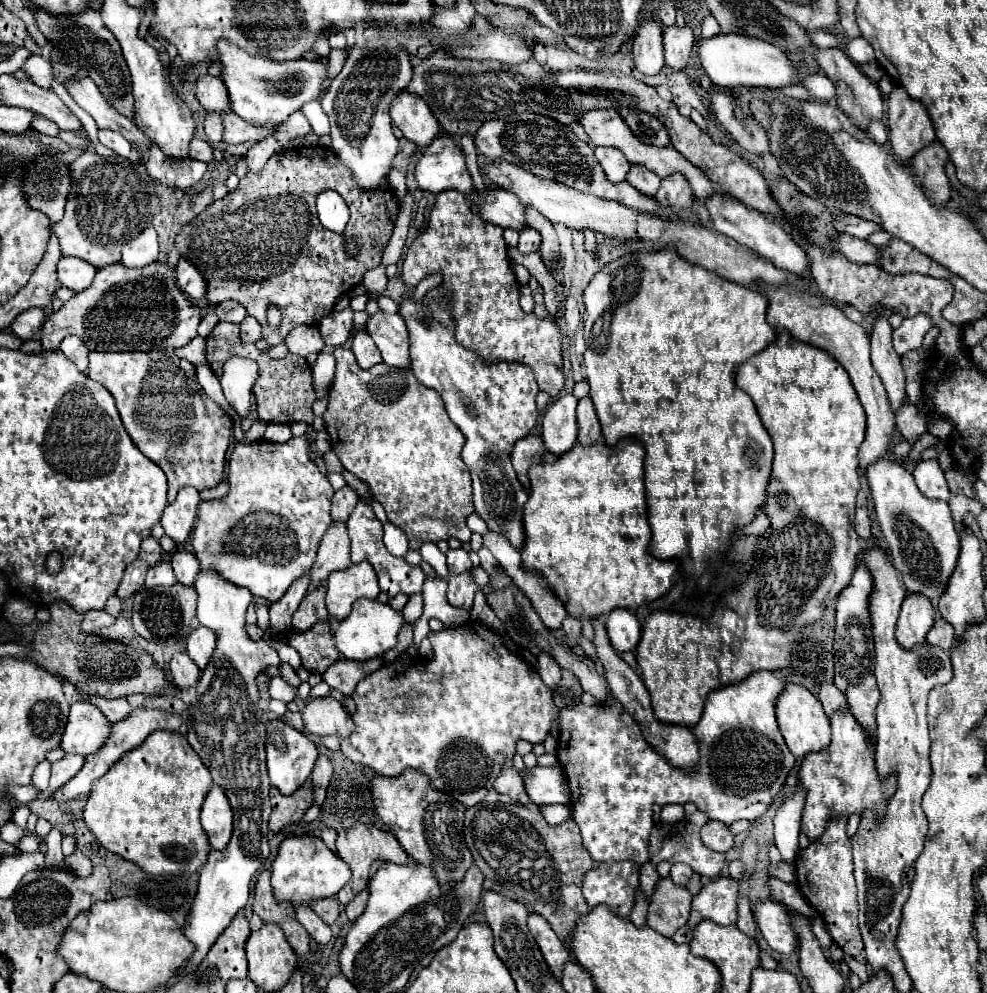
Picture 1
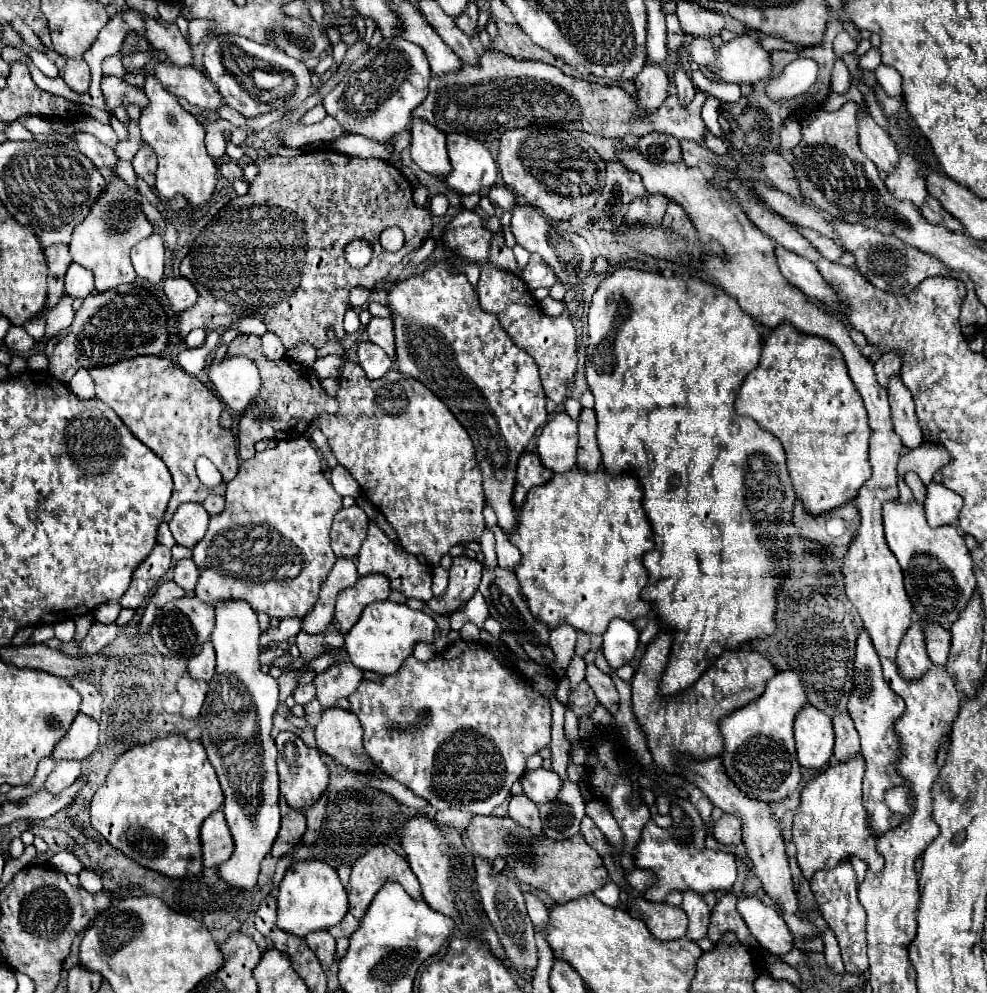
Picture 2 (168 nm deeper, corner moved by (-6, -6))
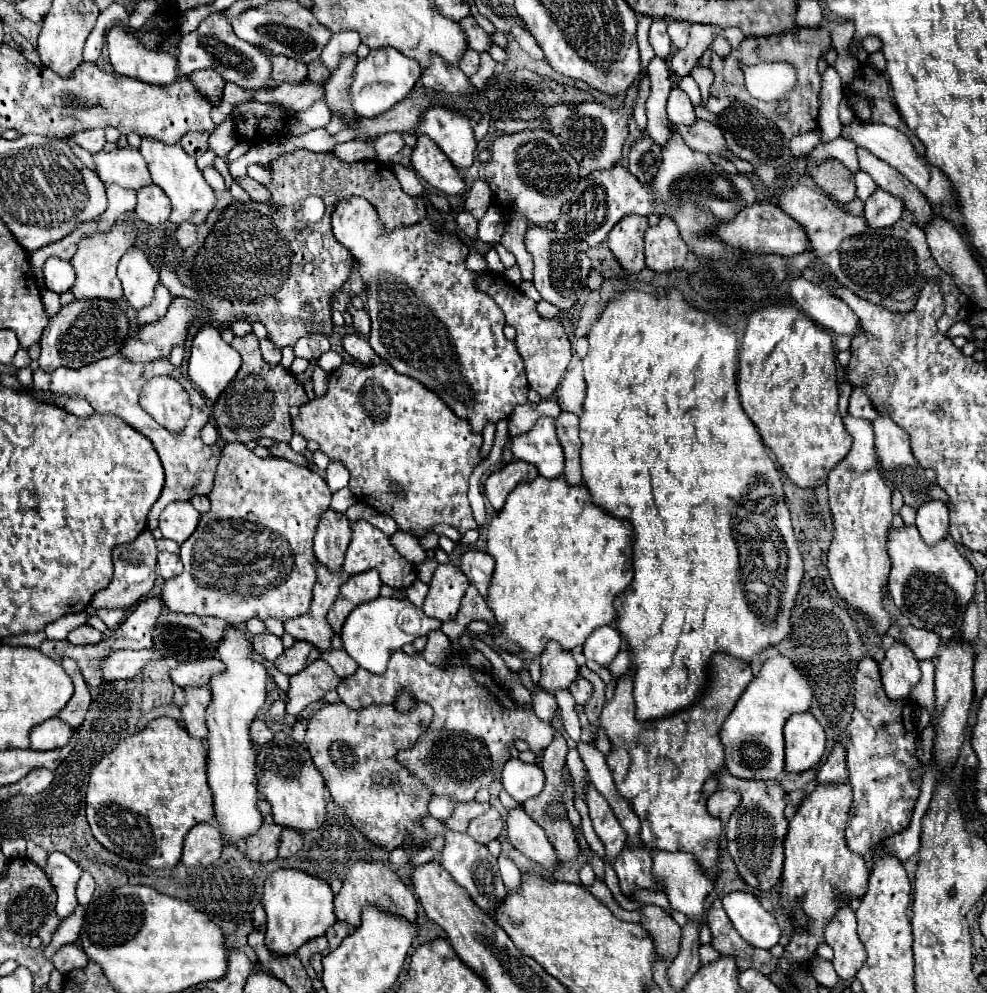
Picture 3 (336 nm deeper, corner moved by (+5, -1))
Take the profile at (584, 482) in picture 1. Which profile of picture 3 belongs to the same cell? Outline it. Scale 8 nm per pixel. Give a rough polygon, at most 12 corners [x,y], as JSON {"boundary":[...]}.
{"boundary":[[535,478],[489,522],[493,646],[613,624],[633,528]]}

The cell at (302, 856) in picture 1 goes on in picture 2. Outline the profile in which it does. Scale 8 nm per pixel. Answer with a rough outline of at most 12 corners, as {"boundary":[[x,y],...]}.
{"boundary":[[326,861],[294,863],[278,885],[278,927],[306,937],[346,915]]}

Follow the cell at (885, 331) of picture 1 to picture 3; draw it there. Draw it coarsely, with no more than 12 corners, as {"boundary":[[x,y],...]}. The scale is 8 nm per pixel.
{"boundary":[[889,416],[873,422],[887,486],[915,510],[929,502],[929,482],[909,436]]}

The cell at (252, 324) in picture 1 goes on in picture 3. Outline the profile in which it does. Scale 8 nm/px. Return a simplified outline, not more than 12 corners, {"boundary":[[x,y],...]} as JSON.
{"boundary":[[261,340],[263,360],[271,366],[281,362],[281,348]]}

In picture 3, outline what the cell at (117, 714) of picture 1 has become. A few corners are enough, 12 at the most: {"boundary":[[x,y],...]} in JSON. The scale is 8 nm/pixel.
{"boundary":[[65,658],[61,666],[69,672],[75,694],[59,712],[59,720],[77,728],[91,704],[81,670],[75,660]]}

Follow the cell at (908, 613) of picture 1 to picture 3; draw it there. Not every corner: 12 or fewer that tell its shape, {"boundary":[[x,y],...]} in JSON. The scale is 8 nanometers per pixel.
{"boundary":[[899,642],[879,672],[891,700],[907,700],[921,680],[917,658]]}

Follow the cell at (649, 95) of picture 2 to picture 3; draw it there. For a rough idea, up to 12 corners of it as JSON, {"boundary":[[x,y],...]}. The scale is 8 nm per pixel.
{"boundary":[[639,86],[623,108],[545,108],[547,130],[587,176],[621,160]]}

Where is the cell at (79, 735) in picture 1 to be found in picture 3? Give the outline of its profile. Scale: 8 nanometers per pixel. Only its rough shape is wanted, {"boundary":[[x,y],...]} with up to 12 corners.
{"boundary":[[59,718],[29,732],[31,750],[53,750],[69,742],[73,728]]}

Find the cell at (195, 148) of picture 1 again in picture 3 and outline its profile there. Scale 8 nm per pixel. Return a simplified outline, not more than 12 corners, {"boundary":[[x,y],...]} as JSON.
{"boundary":[[253,178],[237,180],[253,200],[271,204],[271,194]]}

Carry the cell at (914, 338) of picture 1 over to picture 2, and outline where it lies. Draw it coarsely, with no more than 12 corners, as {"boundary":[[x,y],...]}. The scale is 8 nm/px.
{"boundary":[[890,351],[876,361],[876,375],[882,387],[888,377],[900,373],[902,355]]}

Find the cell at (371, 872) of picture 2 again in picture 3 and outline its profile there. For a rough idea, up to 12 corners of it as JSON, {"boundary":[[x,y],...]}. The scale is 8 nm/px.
{"boundary":[[357,862],[335,898],[357,928],[363,906],[417,918],[417,900],[385,862]]}

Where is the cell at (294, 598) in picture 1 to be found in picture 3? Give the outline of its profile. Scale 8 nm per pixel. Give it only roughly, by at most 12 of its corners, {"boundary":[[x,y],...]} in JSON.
{"boundary":[[273,634],[253,636],[253,650],[269,662],[283,654]]}

